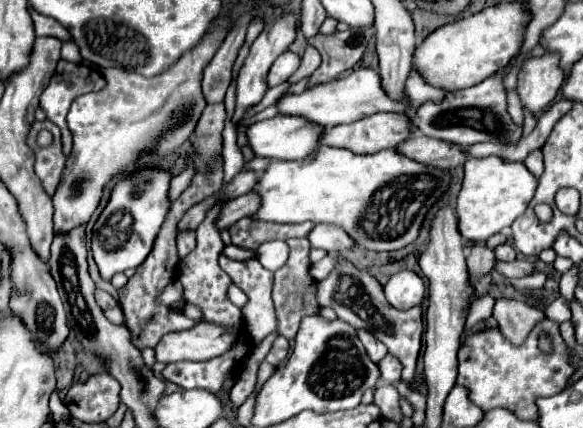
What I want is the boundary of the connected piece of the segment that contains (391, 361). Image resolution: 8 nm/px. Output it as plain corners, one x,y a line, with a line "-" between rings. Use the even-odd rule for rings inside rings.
385,355
379,363
377,363
379,371
381,371
381,381
383,383
397,383
401,379
401,365
399,365
399,359
391,357
391,355

